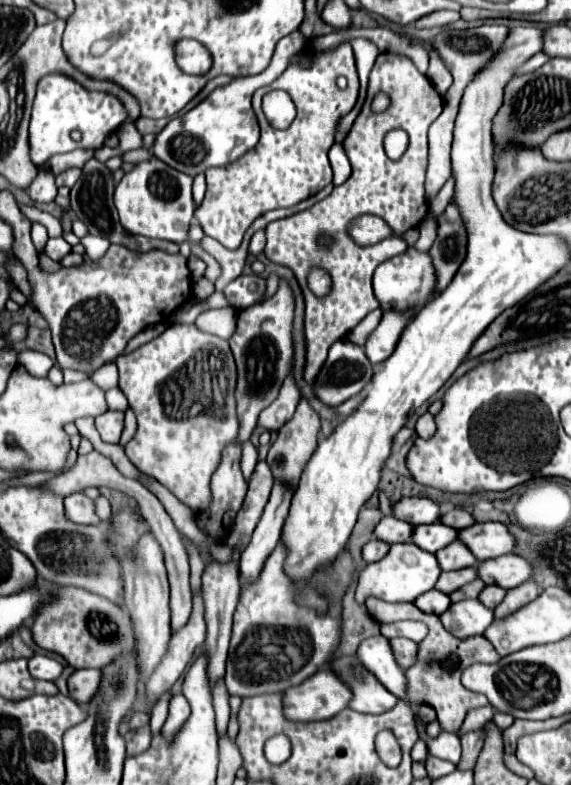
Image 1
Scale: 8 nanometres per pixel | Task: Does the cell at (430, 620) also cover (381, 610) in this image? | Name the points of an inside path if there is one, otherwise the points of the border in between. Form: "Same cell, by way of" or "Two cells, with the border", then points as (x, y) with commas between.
Same cell, by way of (401, 614)

